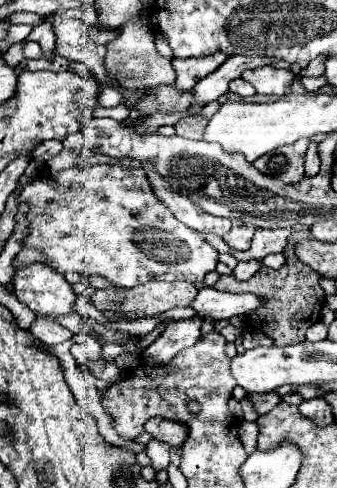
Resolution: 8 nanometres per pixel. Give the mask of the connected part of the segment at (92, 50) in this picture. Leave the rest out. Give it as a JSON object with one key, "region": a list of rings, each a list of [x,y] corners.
{"region":[[[55,17],[55,35],[57,35],[57,51],[63,57],[69,57],[71,61],[81,61],[85,63],[99,83],[111,85],[105,75],[103,67],[103,57],[105,57],[105,47],[95,45],[93,41],[87,39],[87,33],[83,33],[83,23],[79,19],[69,19],[69,17]]]}

